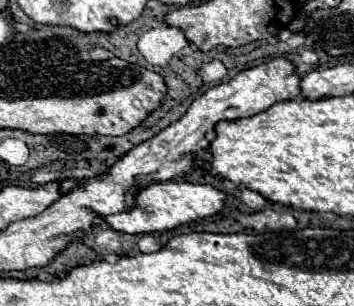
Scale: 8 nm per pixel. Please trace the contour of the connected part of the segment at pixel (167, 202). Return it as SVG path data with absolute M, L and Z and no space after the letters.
M157 182L151 184L143 190L139 190L135 198L135 208L131 212L121 212L107 216L105 222L119 232L127 234L149 234L149 232L163 232L163 230L173 230L181 224L209 218L213 214L219 214L225 206L227 194L217 190L215 186L209 184L191 184L191 182Z

